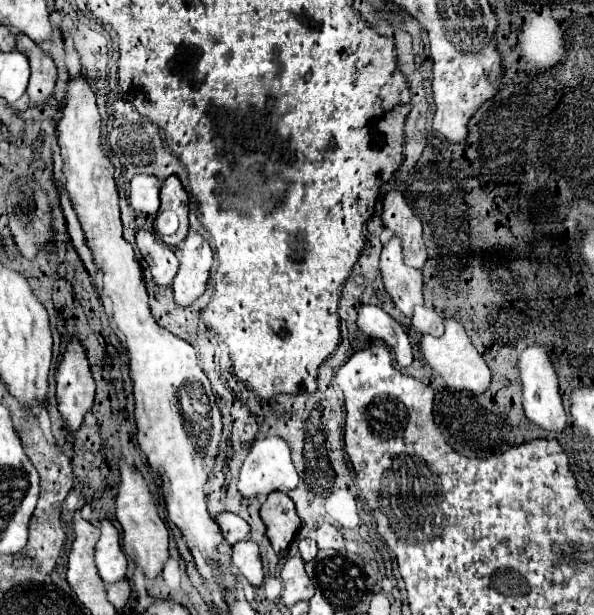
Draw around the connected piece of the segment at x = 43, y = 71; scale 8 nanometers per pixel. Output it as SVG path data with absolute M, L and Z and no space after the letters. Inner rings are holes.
M18 33L16 35L16 49L28 57L30 63L30 81L26 93L34 105L44 103L54 93L56 83L56 65L30 37Z

